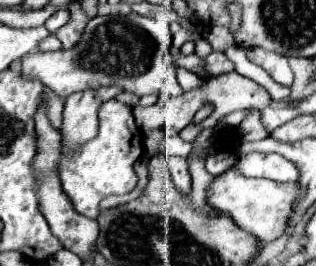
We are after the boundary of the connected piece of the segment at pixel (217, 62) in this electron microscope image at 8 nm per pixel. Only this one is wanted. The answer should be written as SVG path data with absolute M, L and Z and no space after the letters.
M212 52L204 58L204 70L206 70L206 78L216 78L218 74L232 72L234 64L222 52Z

